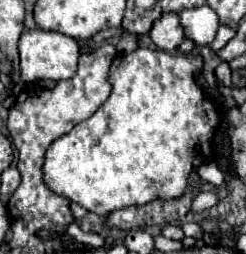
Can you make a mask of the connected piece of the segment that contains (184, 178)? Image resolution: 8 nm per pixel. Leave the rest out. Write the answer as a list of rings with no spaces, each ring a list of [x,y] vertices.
[[[137,47],[129,55],[119,55],[109,71],[109,81],[113,85],[111,97],[97,109],[97,113],[75,125],[47,149],[43,177],[49,189],[97,215],[109,215],[117,209],[145,205],[155,199],[179,199],[191,189],[191,183],[201,193],[219,193],[219,185],[201,177],[191,181],[191,175],[197,175],[197,169],[211,161],[211,141],[221,121],[219,107],[203,95],[197,81],[201,67],[203,55],[197,51],[185,55]]]

